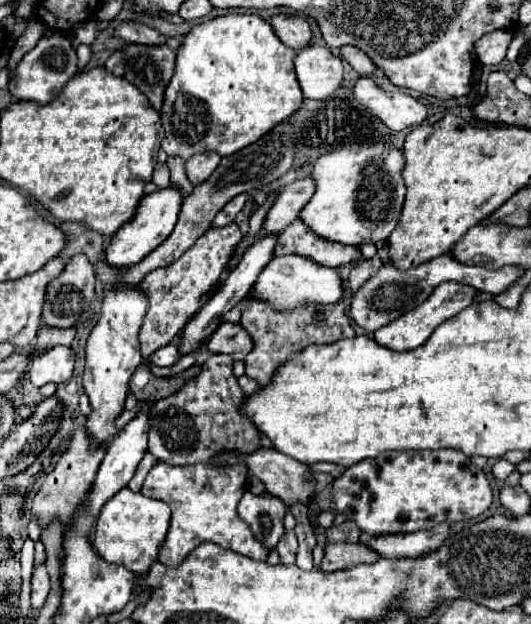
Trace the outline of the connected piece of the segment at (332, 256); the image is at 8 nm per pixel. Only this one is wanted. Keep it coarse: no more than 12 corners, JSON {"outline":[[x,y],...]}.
{"outline":[[295,219],[277,237],[277,255],[303,255],[339,269],[361,251],[315,235]]}

